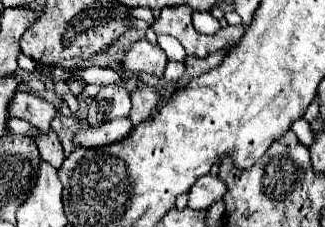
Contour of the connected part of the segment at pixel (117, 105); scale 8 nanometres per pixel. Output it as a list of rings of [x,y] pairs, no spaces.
[[[106,84],[106,86],[102,86],[96,100],[92,100],[86,122],[90,126],[100,126],[114,118],[128,116],[130,108],[132,108],[132,104],[130,104],[130,94],[126,92],[126,88],[122,88],[118,84]]]

